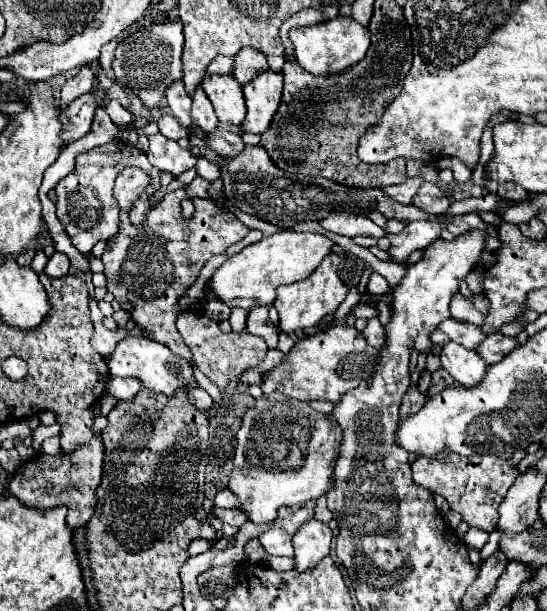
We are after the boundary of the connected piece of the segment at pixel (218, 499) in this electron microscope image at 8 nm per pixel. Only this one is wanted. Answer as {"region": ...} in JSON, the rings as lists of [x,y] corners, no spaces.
{"region":[[[221,489],[217,495],[215,495],[215,507],[227,507],[227,509],[237,509],[237,503],[235,503],[235,497],[227,491],[227,489]]]}

